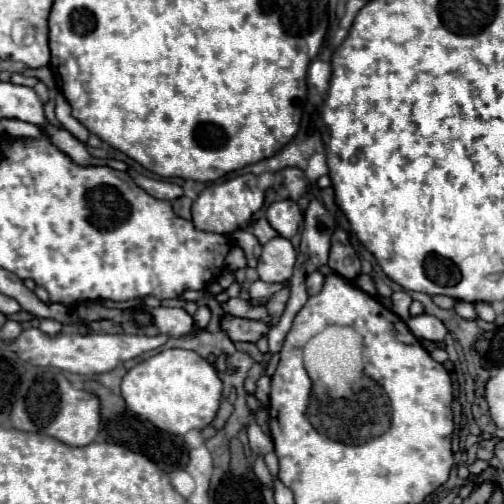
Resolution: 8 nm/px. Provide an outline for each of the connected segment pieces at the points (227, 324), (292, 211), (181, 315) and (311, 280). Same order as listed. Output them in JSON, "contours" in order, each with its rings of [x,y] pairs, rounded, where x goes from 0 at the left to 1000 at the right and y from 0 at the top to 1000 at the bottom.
{"contours":[[[[454,619],[438,627],[438,655],[458,671],[458,675],[490,675],[490,679],[510,679],[514,667],[530,663],[530,647],[518,635],[494,635],[494,631],[470,631]]],[[[554,397],[542,401],[530,413],[530,437],[534,444],[554,460],[554,468],[562,472],[581,472],[593,456],[593,444],[601,437],[601,425],[593,417],[593,409],[581,397]]],[[[312,607],[312,611],[300,611],[296,623],[300,623],[300,643],[308,647],[312,663],[359,667],[359,663],[379,659],[383,631],[363,611]]],[[[637,540],[613,544],[613,552],[609,552],[609,579],[613,579],[613,587],[633,583],[637,571],[641,571],[641,560],[645,560],[645,548]]]]}

